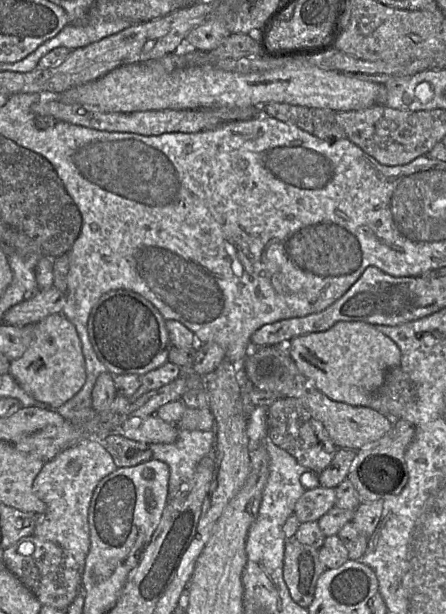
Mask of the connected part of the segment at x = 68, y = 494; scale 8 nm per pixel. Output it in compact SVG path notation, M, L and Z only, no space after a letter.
M89 439L46 461L34 480L33 491L47 508L44 514L37 514L33 536L58 544L75 562L81 573L84 571L90 548L88 512L94 490L104 477L117 468L99 439Z

